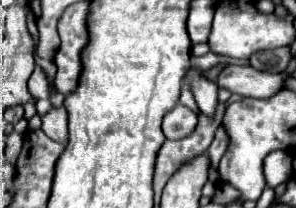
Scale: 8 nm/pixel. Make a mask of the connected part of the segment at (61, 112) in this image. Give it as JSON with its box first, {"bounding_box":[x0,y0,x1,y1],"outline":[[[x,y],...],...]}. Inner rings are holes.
{"bounding_box":[42,108,68,144],"outline":[[[52,108],[48,114],[42,116],[42,132],[56,140],[66,144],[68,142],[68,114],[64,108]]]}

